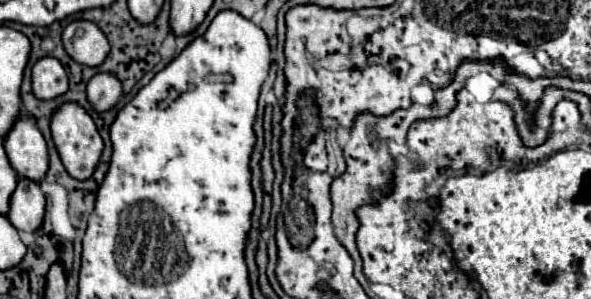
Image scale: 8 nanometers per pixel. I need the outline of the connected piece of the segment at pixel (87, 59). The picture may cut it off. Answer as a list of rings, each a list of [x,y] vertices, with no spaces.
[[[73,21],[63,31],[67,55],[79,65],[99,67],[109,55],[109,41],[103,31],[91,21]]]

